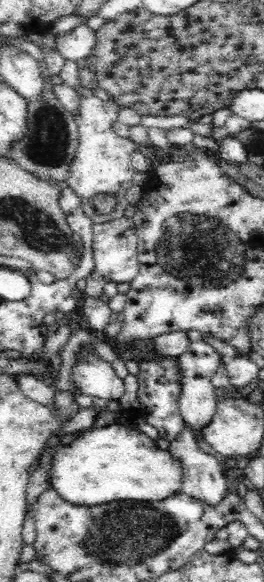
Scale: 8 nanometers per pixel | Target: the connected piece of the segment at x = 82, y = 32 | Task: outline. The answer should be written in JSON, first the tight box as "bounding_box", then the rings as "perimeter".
{"bounding_box":[55,24,97,60],"perimeter":[[[87,24],[76,26],[70,31],[55,35],[55,48],[65,60],[87,60],[97,43],[95,34],[96,31]]]}

